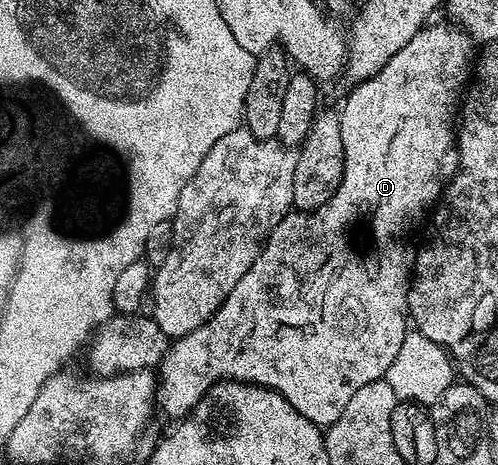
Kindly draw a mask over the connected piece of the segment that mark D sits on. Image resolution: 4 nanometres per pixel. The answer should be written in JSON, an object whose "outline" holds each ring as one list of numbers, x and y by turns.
{"outline":[[427,25,421,31,416,33,416,37,412,37,412,41,408,41,408,45,404,45,404,49,400,49,400,53,396,53,396,57,392,57,392,61,388,61,388,65,384,65,384,69,380,69,380,73,376,73,371,79,365,79,364,82,357,84,353,88,354,91,346,99,346,104,340,107,340,137,344,137,344,177,340,181,340,185,336,189,336,193,332,193,332,197,324,205,320,205,317,209,309,214,306,213,291,213,285,215,281,221,272,229,272,233,267,237,265,245,262,247,261,253,256,257,256,261,252,265,252,269,248,269,248,273,244,273,244,277,240,277,240,281,236,285,236,289,232,289,232,293,228,293,228,297,220,305,220,309,216,309,216,313,204,325,200,325,192,333,187,335,179,335,166,348,166,356,158,364,157,380,158,380,158,397,156,400,157,406,166,415,171,415,171,420,178,421,190,414,194,407,206,396,208,389,213,383,223,379,234,379,237,383,255,383,257,387,267,387,276,393,280,393,280,397,284,397,284,401,288,401,288,405,292,405,292,409,296,409,296,413,300,413,304,417,308,417,308,421,312,421,318,428,325,429,330,427,336,421,340,421,340,413,344,413,344,408,348,406,348,401,352,401,359,389,364,389,364,385,368,385,372,381,383,378,389,366,396,360,396,355,400,351,400,347,404,344,404,339,408,332,408,312,410,309,410,281,414,273,414,257,416,254,416,242,414,243,414,230,418,227,418,222,422,218,427,218,428,212,442,198,443,191,450,184,451,179,458,172,458,144,456,142,456,116,460,111,460,100,464,95,464,88,468,83,468,72,472,67,472,55,470,59,470,47,472,48,472,40,461,27,457,25,449,25,450,27,433,27]]}

